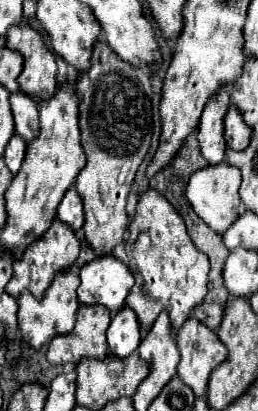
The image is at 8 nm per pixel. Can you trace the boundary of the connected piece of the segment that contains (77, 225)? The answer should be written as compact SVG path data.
M75 185L65 193L63 201L57 207L57 217L67 223L73 231L79 231L83 227L85 221L85 213L83 213L83 201L79 197L79 193L75 191Z

